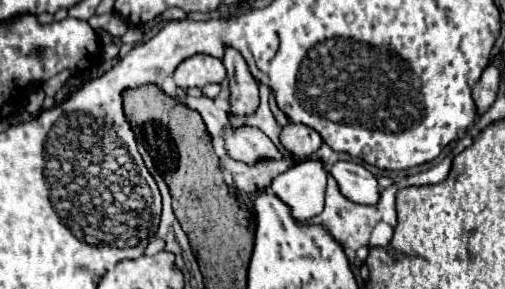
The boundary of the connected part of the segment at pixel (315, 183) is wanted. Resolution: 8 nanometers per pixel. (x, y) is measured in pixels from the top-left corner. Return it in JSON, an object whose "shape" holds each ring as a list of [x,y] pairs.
{"shape":[[[294,158],[294,164],[276,176],[270,190],[284,200],[298,222],[306,222],[322,212],[326,190],[326,168],[318,158]]]}

